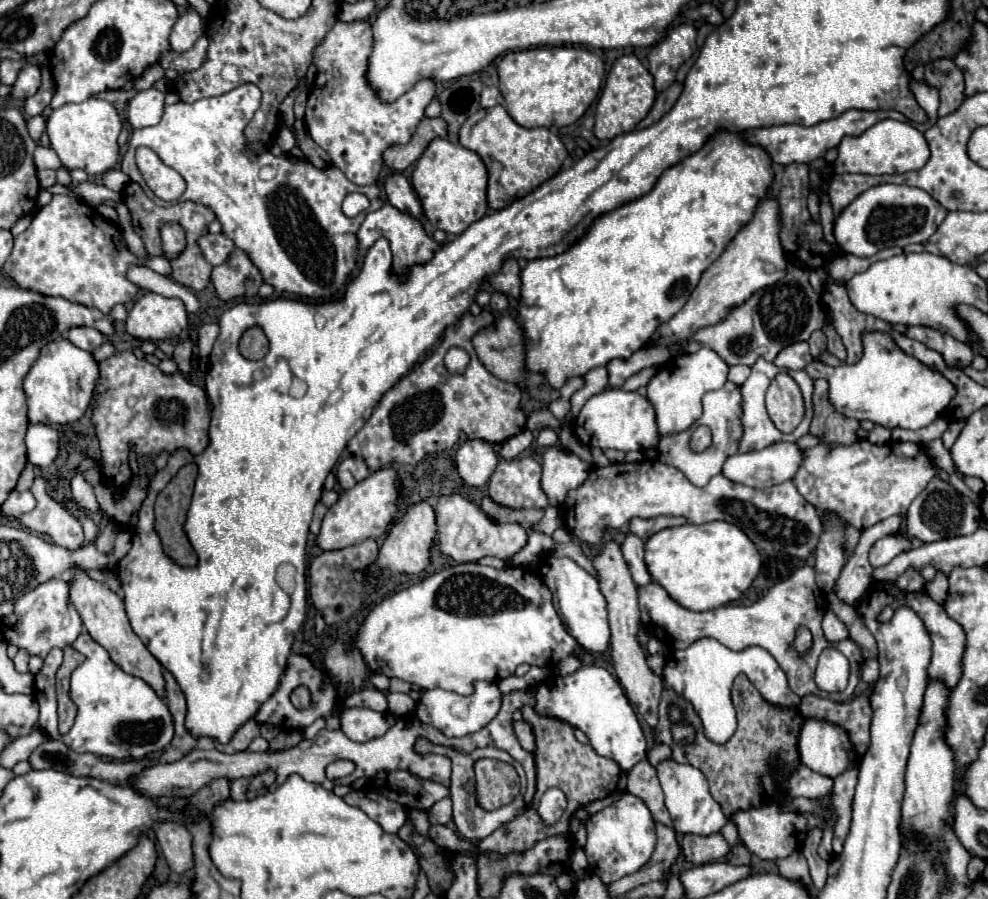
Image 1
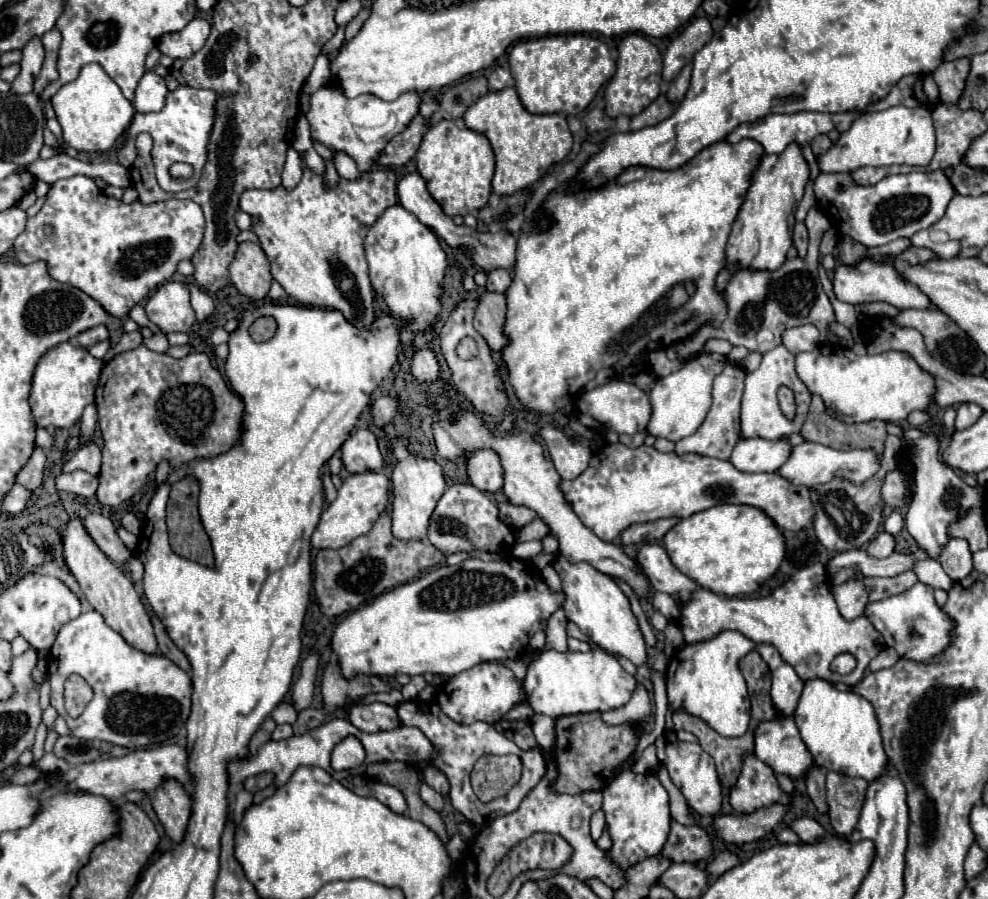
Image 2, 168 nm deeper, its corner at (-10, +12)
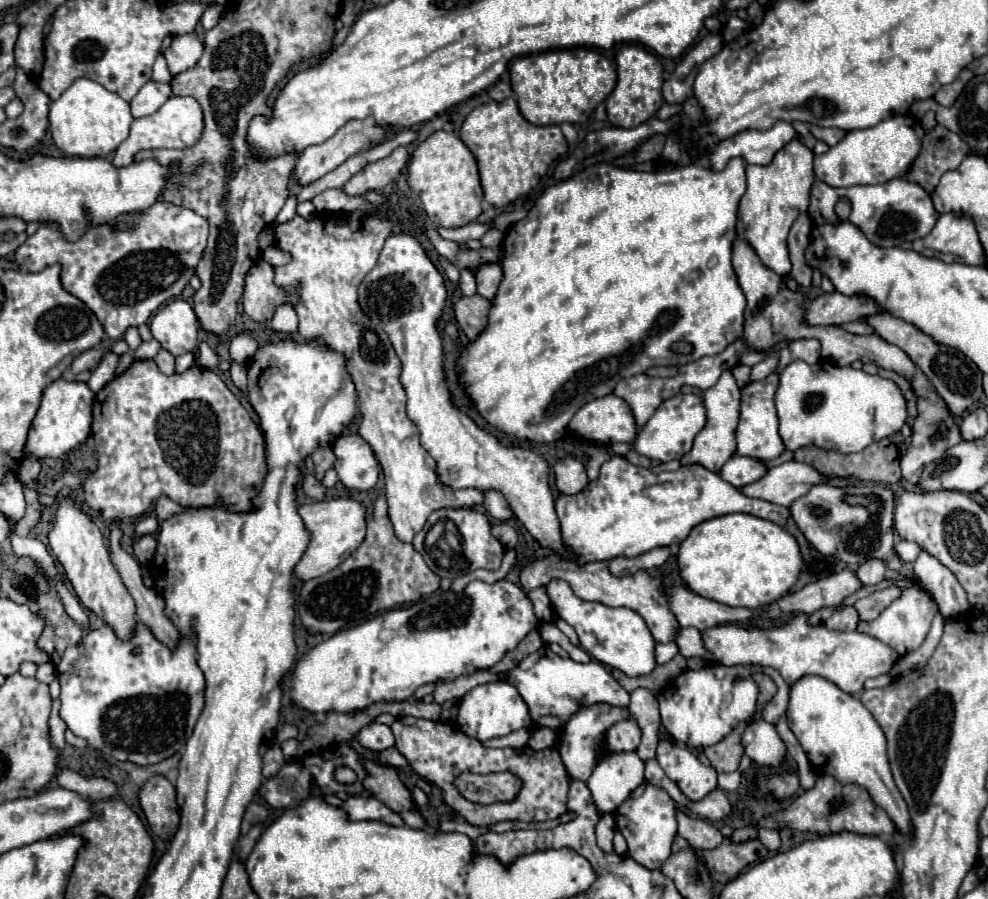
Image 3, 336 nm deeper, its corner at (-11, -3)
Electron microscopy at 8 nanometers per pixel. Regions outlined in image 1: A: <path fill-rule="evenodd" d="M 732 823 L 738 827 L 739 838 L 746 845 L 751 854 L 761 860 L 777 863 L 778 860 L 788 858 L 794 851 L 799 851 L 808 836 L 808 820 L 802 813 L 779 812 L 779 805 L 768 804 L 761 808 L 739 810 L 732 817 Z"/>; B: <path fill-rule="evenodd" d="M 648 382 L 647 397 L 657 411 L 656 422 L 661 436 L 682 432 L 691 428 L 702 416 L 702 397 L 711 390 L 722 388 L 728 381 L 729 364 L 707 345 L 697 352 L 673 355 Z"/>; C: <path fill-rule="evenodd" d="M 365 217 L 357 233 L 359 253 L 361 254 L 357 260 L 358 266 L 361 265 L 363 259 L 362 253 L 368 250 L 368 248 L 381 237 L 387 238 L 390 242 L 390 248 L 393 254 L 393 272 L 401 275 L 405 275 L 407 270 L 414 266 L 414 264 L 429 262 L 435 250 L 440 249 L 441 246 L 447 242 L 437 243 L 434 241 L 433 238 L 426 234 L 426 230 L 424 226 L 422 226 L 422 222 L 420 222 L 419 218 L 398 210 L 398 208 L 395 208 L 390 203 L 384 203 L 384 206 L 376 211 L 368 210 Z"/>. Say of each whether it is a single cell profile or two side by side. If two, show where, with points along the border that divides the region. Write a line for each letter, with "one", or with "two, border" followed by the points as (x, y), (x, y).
A: one
B: one
C: one

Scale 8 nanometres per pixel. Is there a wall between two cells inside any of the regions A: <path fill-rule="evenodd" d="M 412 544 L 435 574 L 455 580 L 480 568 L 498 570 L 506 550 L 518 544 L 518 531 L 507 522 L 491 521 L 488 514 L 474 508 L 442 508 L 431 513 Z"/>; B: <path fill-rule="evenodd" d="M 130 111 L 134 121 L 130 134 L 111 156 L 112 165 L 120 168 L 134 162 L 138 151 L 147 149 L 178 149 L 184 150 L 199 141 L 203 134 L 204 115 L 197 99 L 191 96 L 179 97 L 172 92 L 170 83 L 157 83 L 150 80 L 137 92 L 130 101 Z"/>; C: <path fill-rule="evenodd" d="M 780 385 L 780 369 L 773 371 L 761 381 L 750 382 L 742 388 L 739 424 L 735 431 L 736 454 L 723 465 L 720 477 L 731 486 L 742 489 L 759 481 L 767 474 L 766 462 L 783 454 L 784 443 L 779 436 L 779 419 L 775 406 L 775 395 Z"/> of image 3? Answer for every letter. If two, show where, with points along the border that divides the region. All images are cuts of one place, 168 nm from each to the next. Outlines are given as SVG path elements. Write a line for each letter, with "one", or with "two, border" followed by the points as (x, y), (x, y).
A: two, border (493, 522), (490, 529), (491, 534), (506, 549)
B: two, border (173, 93), (151, 114), (134, 118)
C: two, border (735, 454), (758, 458), (765, 462)

